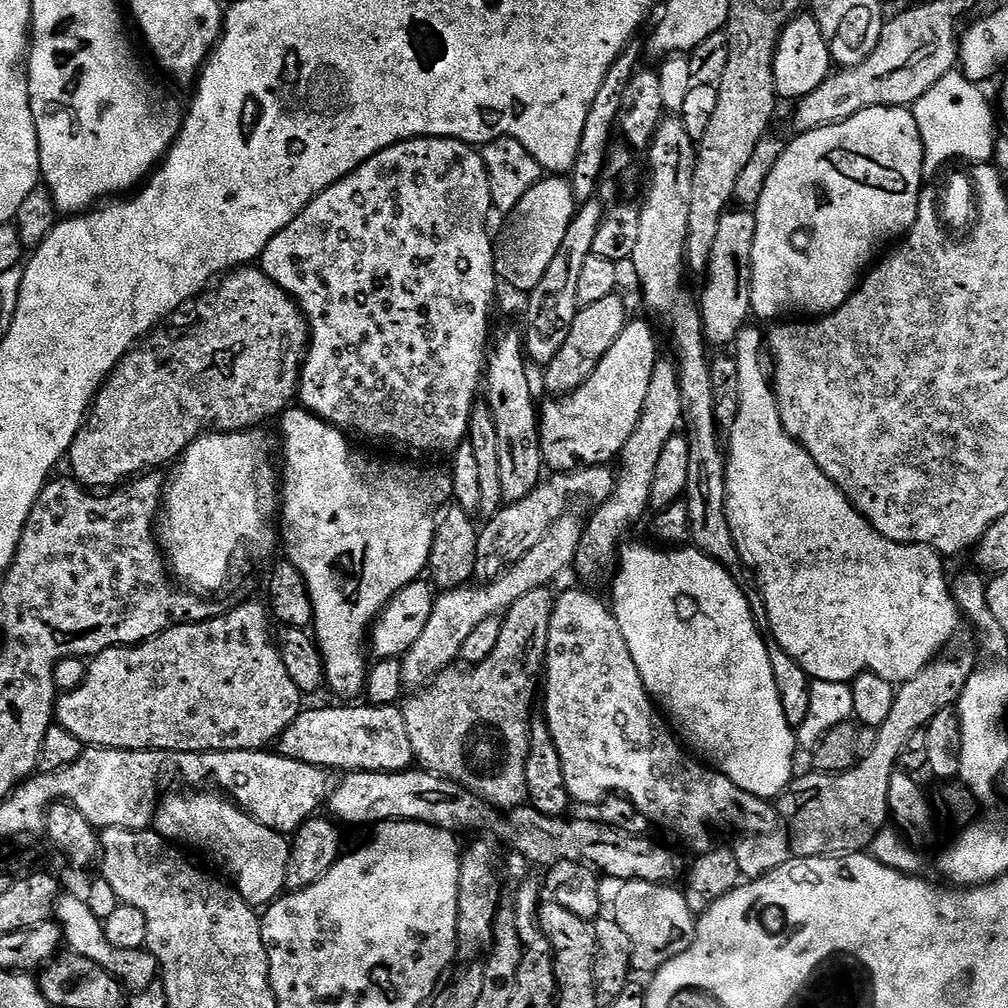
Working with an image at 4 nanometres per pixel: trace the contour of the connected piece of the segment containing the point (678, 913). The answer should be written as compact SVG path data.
M625 880L617 888L620 889L616 892L614 919L622 926L626 938L632 940L632 967L637 973L655 973L669 960L670 953L677 947L675 944L693 931L694 914L690 906L686 906L683 891L672 884Z

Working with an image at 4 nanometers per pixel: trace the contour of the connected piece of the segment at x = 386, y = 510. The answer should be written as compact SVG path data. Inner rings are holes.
M303 406L289 407L279 417L278 423L280 423L280 432L284 435L284 464L282 460L282 524L284 520L284 532L282 528L282 544L284 540L285 546L288 547L286 558L294 566L298 566L298 570L302 570L302 578L306 578L306 586L310 590L314 606L314 635L316 643L320 645L320 652L324 656L324 679L327 687L329 689L332 687L340 696L357 695L359 697L364 691L364 679L368 677L369 670L369 665L364 664L364 639L367 638L368 627L375 622L376 615L385 607L384 613L377 618L376 625L372 628L372 648L377 652L375 655L380 658L403 657L404 653L410 650L410 646L414 646L414 642L418 642L422 630L426 630L426 622L430 622L430 614L434 610L437 593L427 579L424 579L425 581L416 579L419 578L420 572L422 576L428 567L430 546L434 542L436 533L436 522L442 509L449 503L447 500L450 500L452 482L447 471L423 472L420 468L407 468L404 464L367 464L366 461L359 460L352 453L351 446L348 445L349 437L341 429L327 424L324 420L319 420L314 413L309 412Z

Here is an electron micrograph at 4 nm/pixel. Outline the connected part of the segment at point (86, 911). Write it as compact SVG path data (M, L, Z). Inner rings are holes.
M61 895L56 901L55 919L60 925L62 940L65 945L68 944L75 955L82 958L90 958L102 970L106 970L115 980L120 981L129 993L135 994L146 990L151 984L157 983L158 969L156 959L152 953L147 950L135 948L134 950L118 950L110 946L110 942L104 934L102 921L94 918L90 914L90 908L86 902L79 896Z

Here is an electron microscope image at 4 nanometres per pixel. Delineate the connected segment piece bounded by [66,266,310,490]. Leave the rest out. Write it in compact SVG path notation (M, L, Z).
M241 266L227 273L219 283L201 292L195 300L191 301L190 307L181 311L175 320L176 325L173 328L161 327L133 346L120 359L118 366L109 374L108 379L104 381L104 385L97 392L95 400L92 401L84 426L78 430L72 443L72 449L66 457L66 464L72 467L71 475L85 488L89 490L115 489L117 485L129 478L135 478L149 470L160 470L163 464L169 463L168 465L171 465L179 460L188 446L209 430L242 432L246 428L255 428L263 425L265 423L263 420L268 420L271 416L273 418L279 417L297 399L300 387L300 367L304 365L304 354L308 351L310 339L308 320L301 312L300 305L288 293L279 288L265 272L261 272L259 267Z

